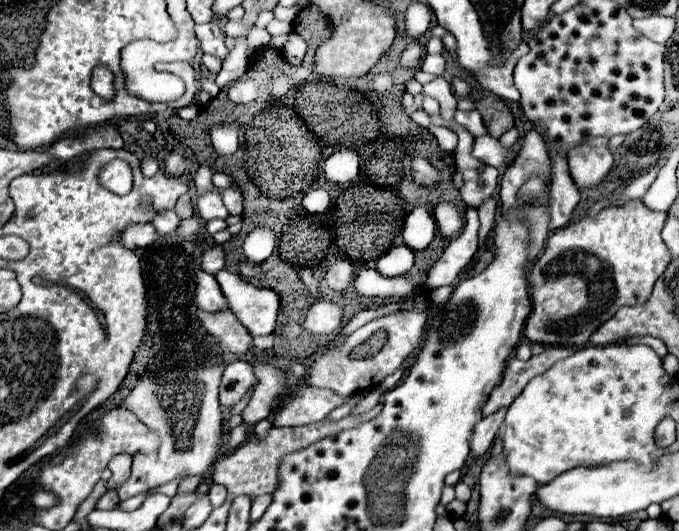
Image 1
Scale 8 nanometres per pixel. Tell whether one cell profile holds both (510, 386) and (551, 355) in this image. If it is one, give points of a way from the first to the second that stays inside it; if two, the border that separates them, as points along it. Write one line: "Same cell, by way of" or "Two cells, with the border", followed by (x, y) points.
Same cell, by way of (511, 387), (521, 382)

